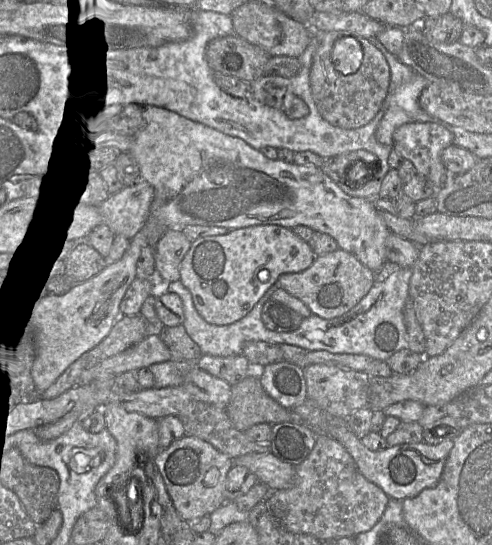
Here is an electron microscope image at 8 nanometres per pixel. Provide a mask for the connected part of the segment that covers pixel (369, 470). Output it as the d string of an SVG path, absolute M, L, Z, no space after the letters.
M347 426L329 428L326 436L339 442L348 451L357 469L368 481L377 485L389 498L401 501L416 497L422 490L434 488L438 484L445 461L454 446L453 440L448 440L438 445L407 443L387 447L382 451L371 451L364 447L360 438Z

